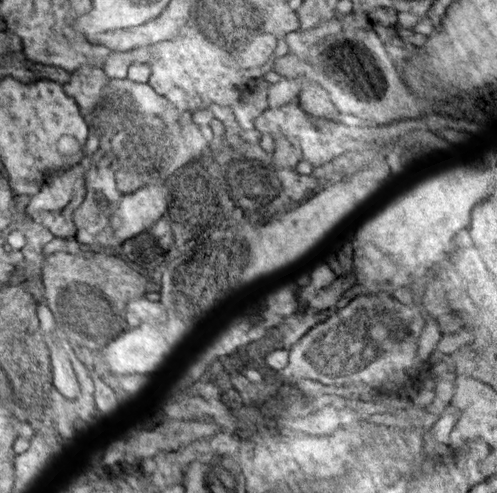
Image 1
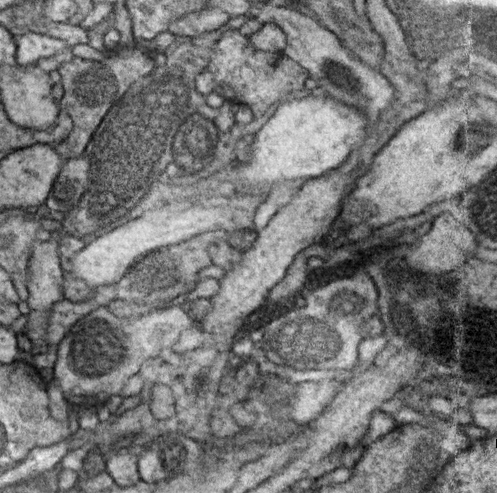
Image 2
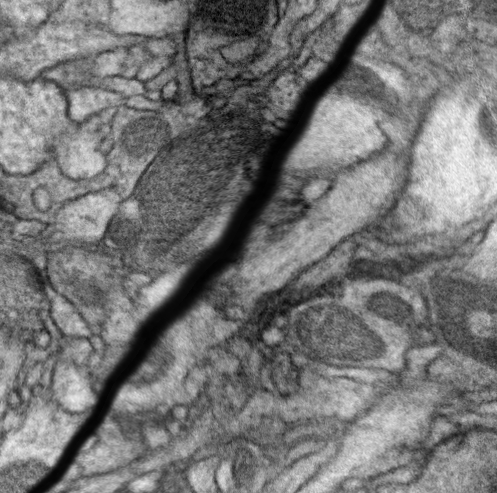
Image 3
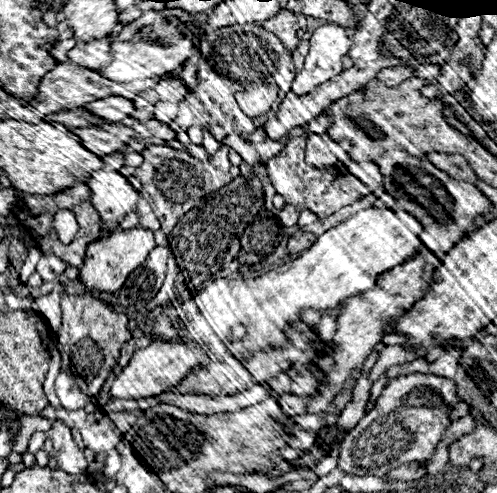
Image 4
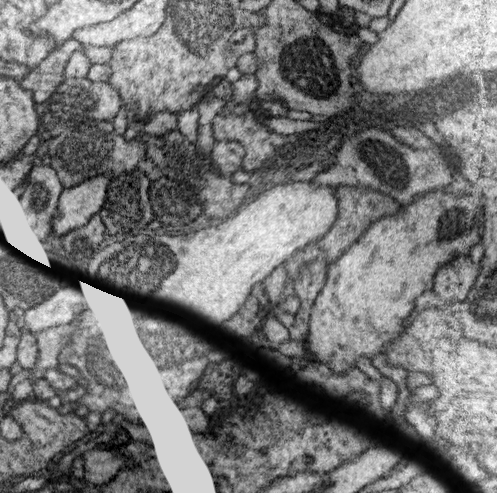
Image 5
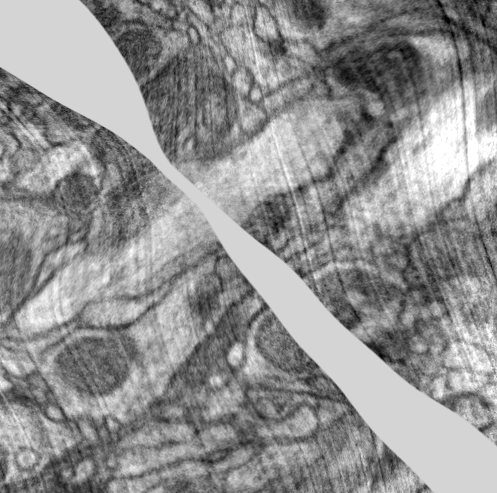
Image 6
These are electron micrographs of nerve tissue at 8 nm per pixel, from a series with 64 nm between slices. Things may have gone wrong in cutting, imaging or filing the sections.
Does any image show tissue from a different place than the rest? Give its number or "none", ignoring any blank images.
none

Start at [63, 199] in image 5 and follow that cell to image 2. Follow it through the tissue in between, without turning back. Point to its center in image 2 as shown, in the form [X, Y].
[23, 180]

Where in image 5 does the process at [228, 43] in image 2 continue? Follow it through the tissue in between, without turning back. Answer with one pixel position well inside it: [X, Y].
[263, 147]

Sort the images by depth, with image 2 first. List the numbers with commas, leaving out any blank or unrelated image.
2, 3, 4, 6, 1, 5

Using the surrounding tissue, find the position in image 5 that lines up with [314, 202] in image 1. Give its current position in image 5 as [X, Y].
[245, 213]

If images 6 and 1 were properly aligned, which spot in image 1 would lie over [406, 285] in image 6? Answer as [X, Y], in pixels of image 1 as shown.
[423, 319]

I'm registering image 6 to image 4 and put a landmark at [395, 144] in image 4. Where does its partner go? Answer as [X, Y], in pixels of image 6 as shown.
[331, 20]

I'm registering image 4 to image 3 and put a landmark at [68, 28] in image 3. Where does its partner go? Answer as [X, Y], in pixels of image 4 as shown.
[69, 82]

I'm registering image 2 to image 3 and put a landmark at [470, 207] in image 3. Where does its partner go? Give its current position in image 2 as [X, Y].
[417, 202]

